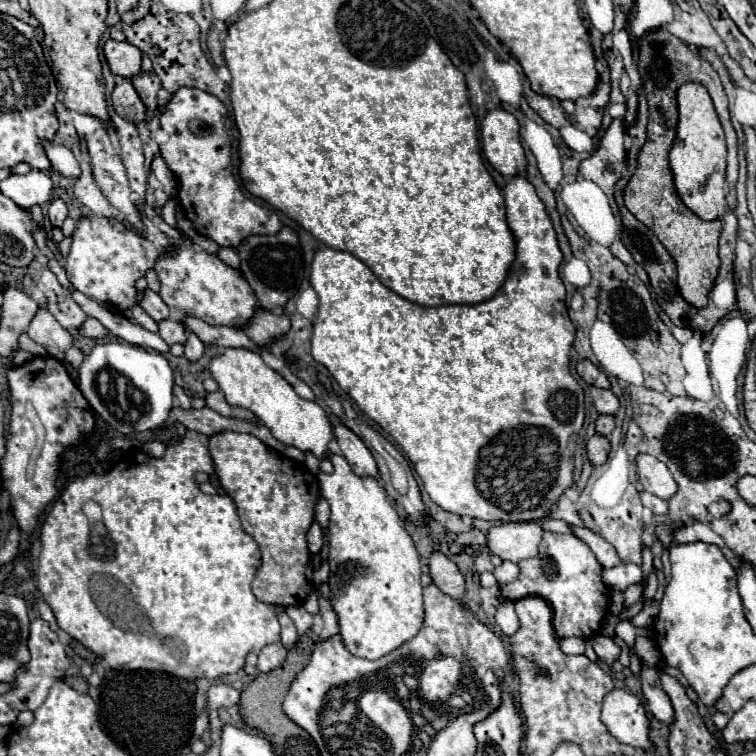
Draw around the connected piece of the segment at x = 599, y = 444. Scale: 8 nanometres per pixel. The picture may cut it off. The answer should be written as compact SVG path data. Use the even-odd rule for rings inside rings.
M594 434L588 444L586 444L586 452L588 452L588 460L592 466L602 466L610 454L610 444L608 438Z

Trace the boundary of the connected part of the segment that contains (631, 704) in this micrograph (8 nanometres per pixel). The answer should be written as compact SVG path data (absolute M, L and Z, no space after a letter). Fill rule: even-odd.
M614 688L604 696L602 722L618 742L644 752L654 750L644 704L628 690Z

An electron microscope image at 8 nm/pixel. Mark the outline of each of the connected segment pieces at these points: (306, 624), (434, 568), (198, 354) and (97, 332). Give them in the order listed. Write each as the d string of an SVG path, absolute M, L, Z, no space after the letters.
M294 608L290 616L292 616L292 620L294 620L296 628L298 628L298 634L304 634L312 626L312 620L314 620L304 608Z
M434 552L430 556L430 576L432 576L432 582L442 590L446 592L448 596L456 598L462 602L462 596L464 596L464 578L462 574L458 572L456 564L452 560L448 560L444 554L438 554Z
M188 334L188 342L184 346L184 356L190 360L190 362L198 362L204 354L204 344L200 342L200 338L196 334Z
M86 318L86 322L78 328L78 332L80 336L86 336L86 338L104 338L110 334L100 322L96 322L96 318Z

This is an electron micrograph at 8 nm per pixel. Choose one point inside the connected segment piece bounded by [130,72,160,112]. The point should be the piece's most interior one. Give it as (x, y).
(146, 85)

